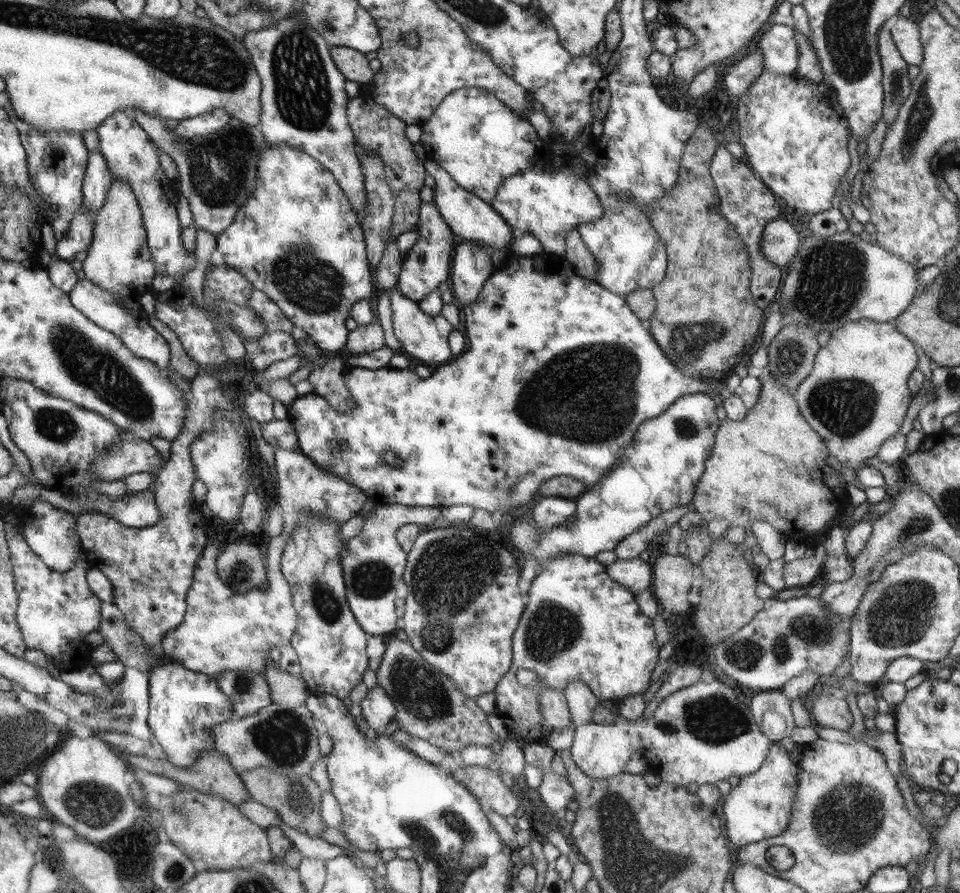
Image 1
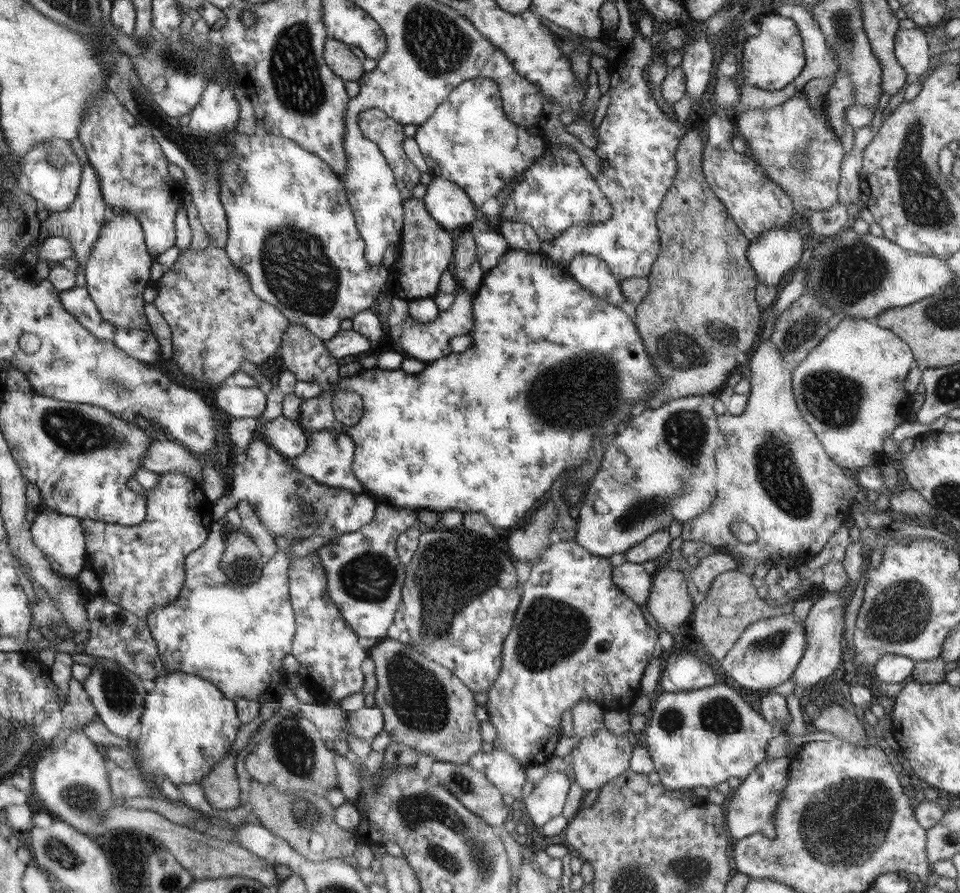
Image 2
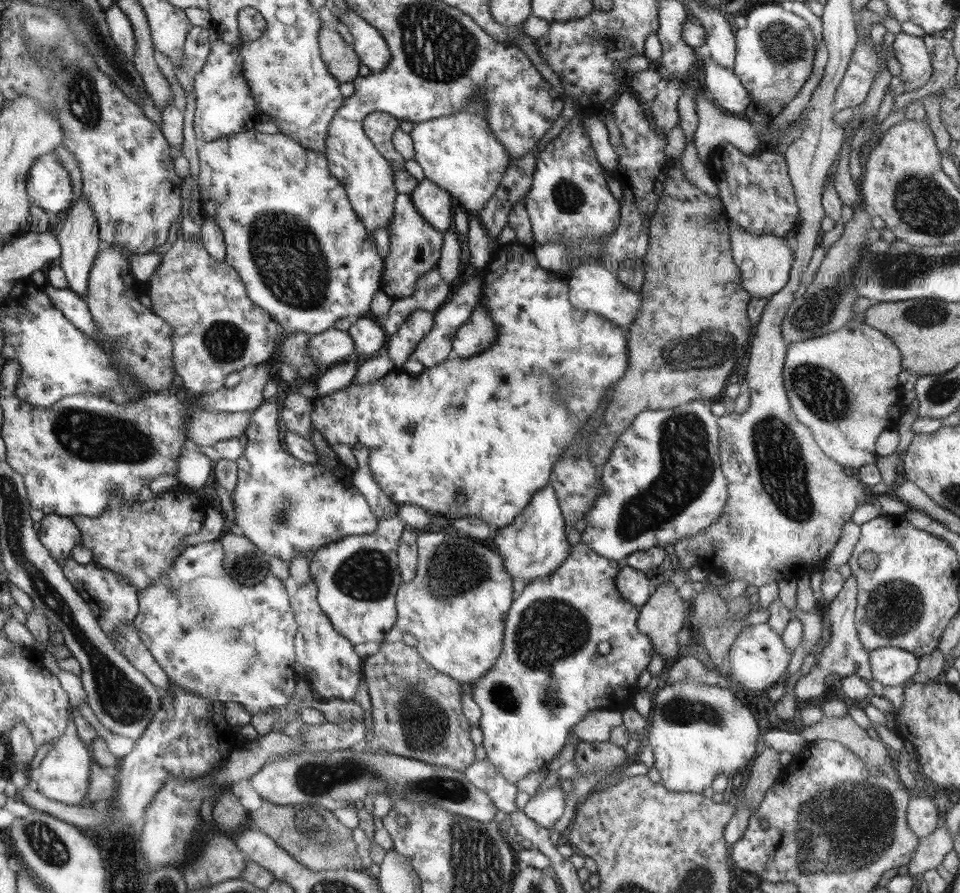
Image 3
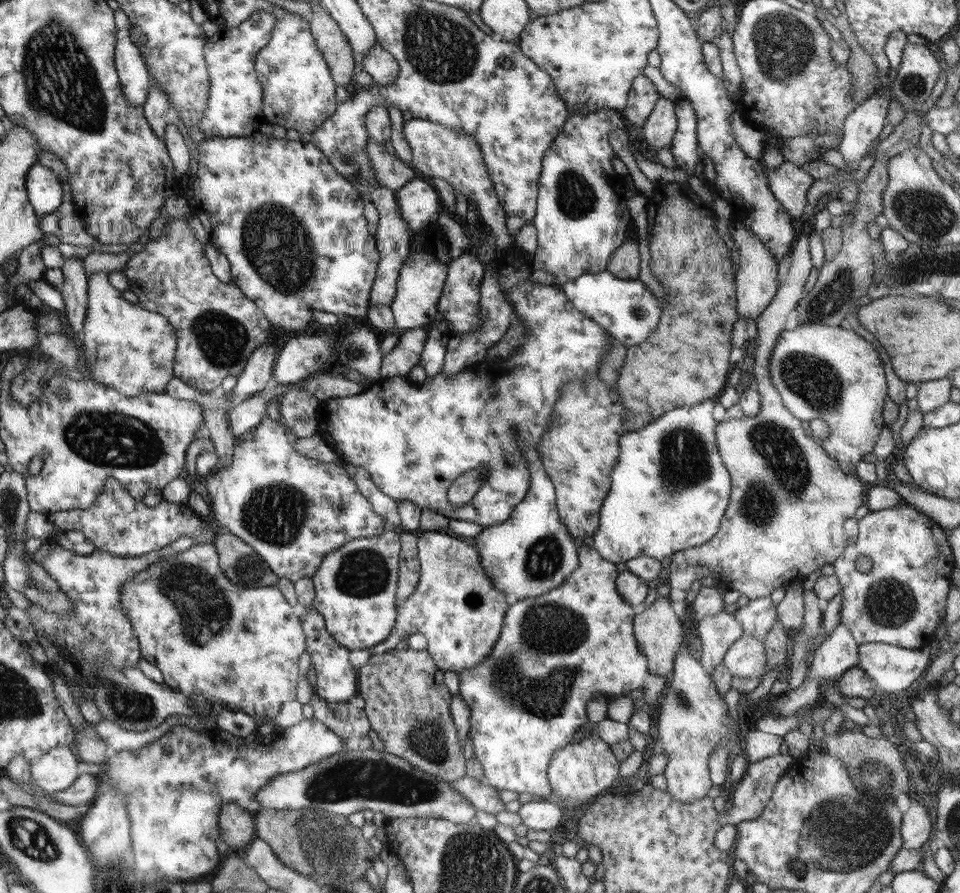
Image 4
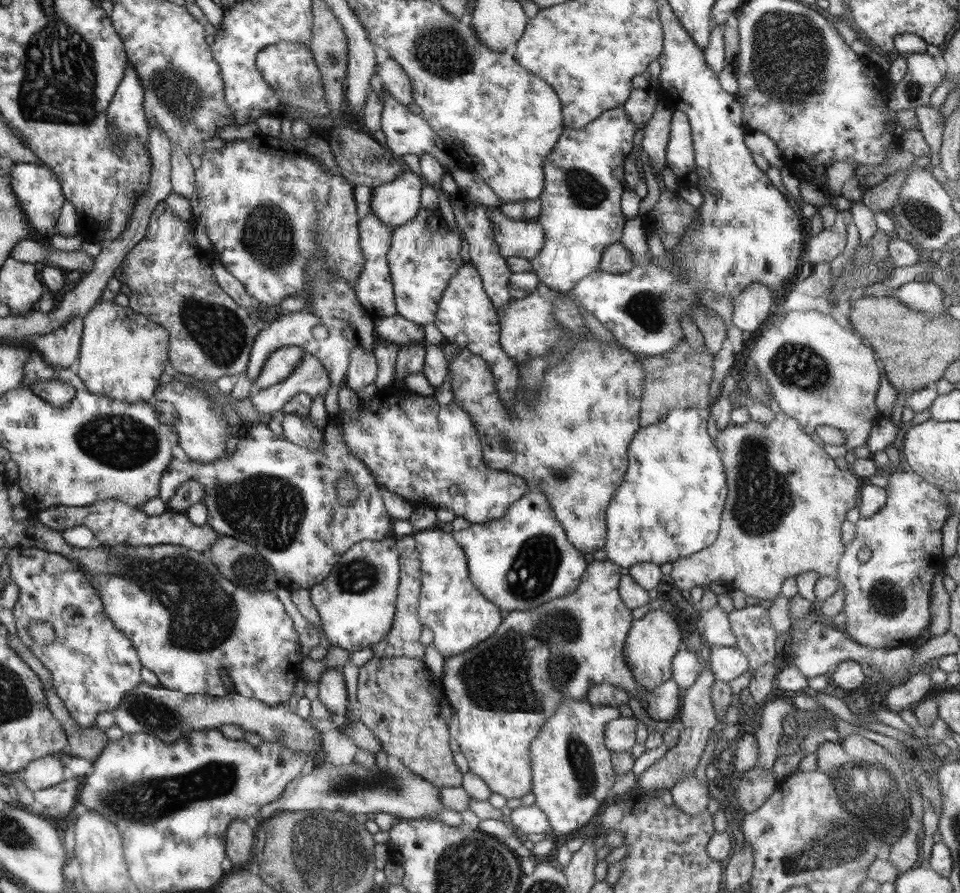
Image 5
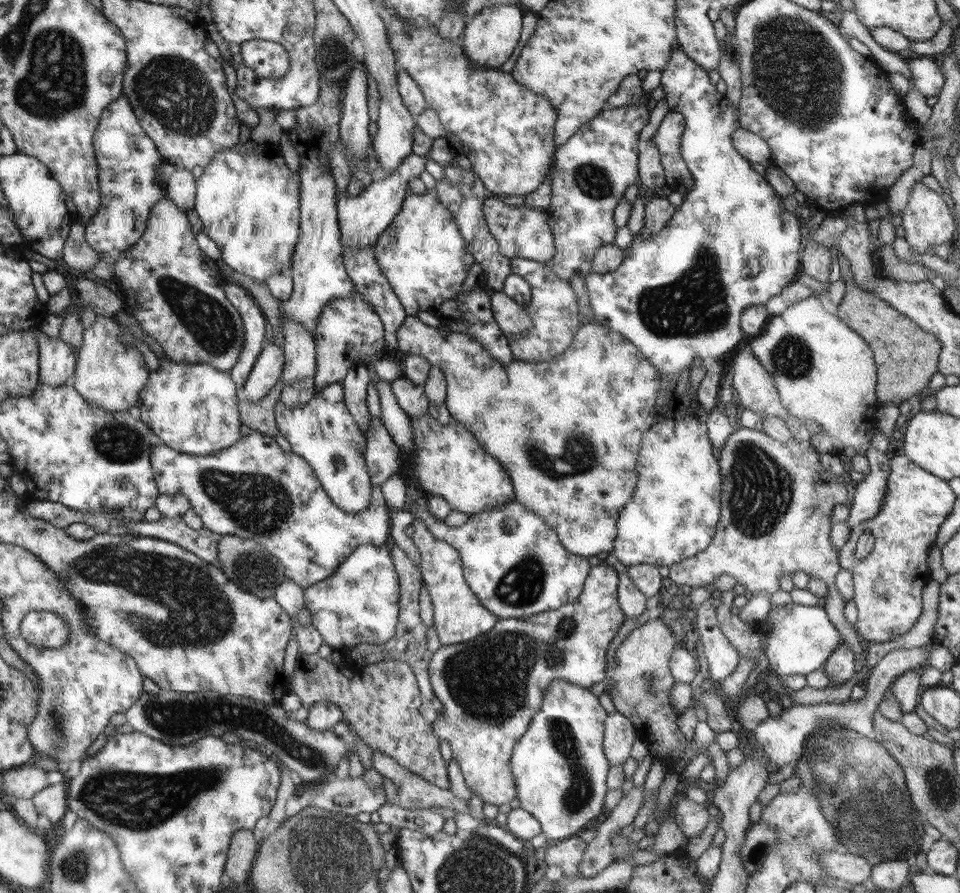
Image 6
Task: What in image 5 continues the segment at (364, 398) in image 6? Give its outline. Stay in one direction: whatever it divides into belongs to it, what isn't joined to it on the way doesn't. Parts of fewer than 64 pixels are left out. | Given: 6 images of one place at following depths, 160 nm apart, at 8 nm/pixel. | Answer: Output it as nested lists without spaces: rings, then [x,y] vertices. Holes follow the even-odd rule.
[[[355,346],[351,350],[349,370],[346,371],[344,386],[358,393],[377,378],[377,359],[374,351],[366,352],[365,348]]]

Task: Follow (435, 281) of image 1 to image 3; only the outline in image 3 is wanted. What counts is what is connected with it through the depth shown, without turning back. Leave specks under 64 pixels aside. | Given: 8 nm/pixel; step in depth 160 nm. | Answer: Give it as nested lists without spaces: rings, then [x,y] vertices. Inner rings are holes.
[[[398,193],[394,215],[387,228],[390,238],[389,254],[385,258],[385,274],[381,291],[394,300],[413,295],[417,280],[431,268],[436,268],[441,255],[443,233],[430,226],[425,217],[418,213],[413,199],[406,193]]]

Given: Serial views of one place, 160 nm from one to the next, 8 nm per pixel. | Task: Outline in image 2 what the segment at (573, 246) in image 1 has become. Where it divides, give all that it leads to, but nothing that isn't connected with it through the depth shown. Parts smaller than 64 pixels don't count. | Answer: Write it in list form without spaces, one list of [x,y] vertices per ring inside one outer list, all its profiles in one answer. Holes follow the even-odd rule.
[[[590,254],[576,255],[567,268],[570,276],[594,296],[620,308],[625,301],[619,280],[610,272],[609,266]]]

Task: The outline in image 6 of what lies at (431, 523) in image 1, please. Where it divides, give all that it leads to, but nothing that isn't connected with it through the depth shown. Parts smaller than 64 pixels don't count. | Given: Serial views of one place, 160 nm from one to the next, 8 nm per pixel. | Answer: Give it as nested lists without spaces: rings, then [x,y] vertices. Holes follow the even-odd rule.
[[[364,544],[358,547],[332,576],[303,589],[303,597],[305,607],[312,615],[311,625],[334,650],[359,644],[384,644],[395,637],[398,624],[398,573],[386,546]]]

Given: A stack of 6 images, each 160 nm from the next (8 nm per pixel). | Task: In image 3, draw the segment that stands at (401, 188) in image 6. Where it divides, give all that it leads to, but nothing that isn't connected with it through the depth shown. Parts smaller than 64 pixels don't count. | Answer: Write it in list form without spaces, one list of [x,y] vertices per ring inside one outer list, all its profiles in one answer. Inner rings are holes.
[[[425,178],[409,195],[417,206],[418,213],[425,217],[425,221],[430,226],[440,232],[452,228],[452,215],[458,202],[446,189]]]

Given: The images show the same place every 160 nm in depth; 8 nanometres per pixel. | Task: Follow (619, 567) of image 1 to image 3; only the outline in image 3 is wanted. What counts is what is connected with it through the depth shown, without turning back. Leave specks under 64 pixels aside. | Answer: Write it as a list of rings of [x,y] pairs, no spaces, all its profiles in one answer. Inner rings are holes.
[[[631,566],[619,569],[615,578],[618,592],[636,607],[646,604],[650,598],[650,579],[644,572],[640,572]]]

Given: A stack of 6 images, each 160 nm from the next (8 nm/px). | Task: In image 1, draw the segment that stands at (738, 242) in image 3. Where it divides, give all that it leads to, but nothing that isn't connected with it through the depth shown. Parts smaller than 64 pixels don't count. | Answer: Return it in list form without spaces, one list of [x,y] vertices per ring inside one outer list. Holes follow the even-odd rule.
[[[778,218],[766,223],[759,250],[772,264],[789,266],[801,247],[802,237],[790,222]]]

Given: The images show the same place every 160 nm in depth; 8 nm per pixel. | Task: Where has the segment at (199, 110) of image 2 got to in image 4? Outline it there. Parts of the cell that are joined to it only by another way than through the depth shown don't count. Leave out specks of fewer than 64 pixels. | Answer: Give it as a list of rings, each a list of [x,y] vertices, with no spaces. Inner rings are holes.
[[[256,11],[244,23],[221,29],[221,34],[205,43],[206,68],[209,70],[211,90],[205,114],[197,124],[206,139],[214,137],[243,137],[252,135],[264,121],[265,89],[257,77],[254,60],[262,48],[270,43],[276,17],[268,11]]]

